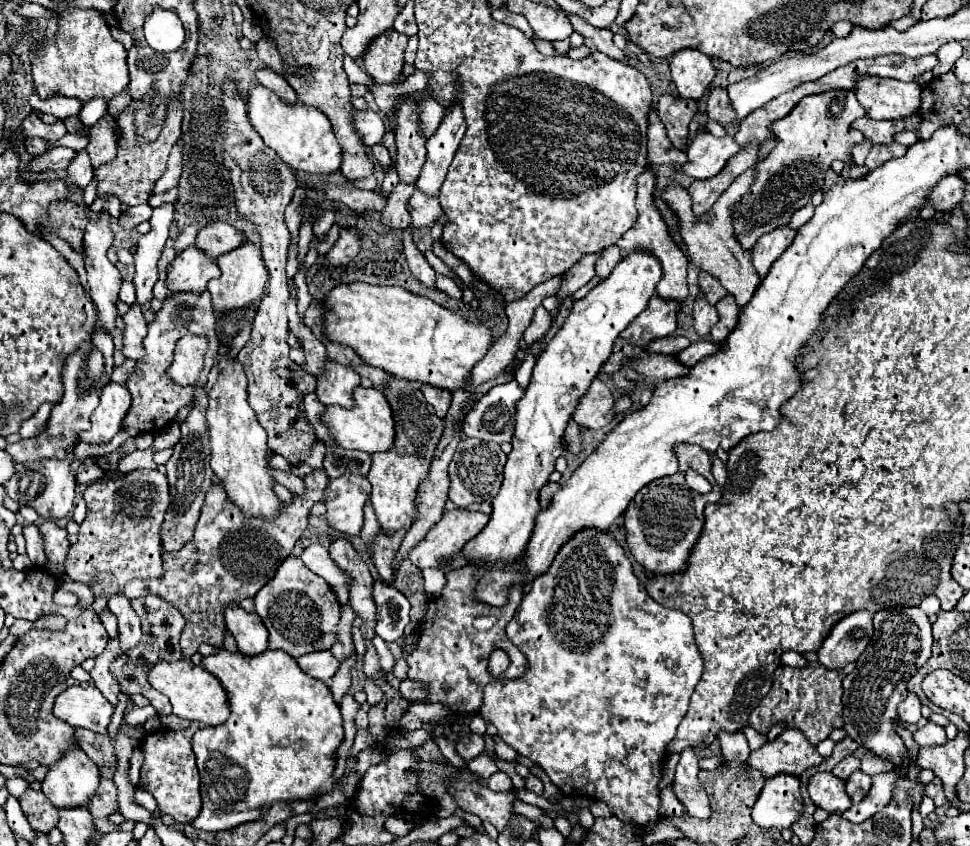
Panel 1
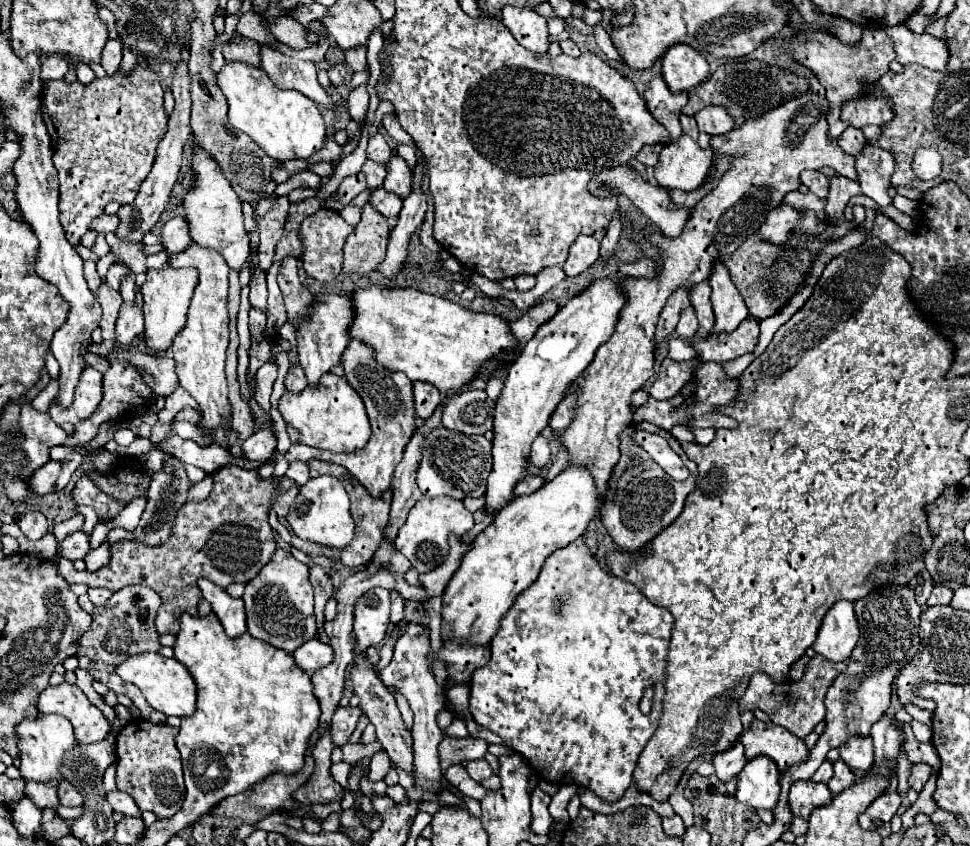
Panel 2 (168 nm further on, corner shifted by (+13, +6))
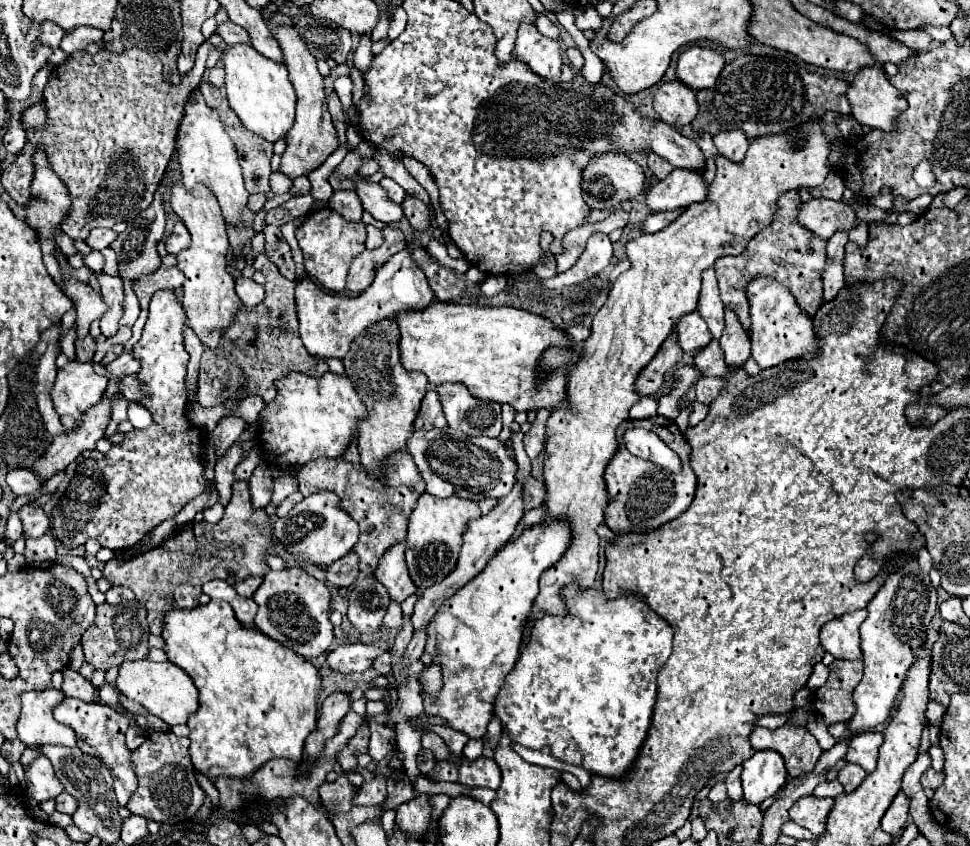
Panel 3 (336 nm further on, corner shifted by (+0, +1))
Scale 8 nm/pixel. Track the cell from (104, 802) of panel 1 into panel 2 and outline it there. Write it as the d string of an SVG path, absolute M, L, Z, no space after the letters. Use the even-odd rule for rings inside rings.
M67 780L59 784L59 798L63 800L63 806L81 806L85 800L85 796Z

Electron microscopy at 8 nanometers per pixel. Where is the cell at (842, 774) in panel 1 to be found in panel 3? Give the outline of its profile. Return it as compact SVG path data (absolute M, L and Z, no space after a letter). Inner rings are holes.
M824 781L824 783L820 783L814 791L812 791L812 795L814 797L836 797L836 795L840 795L844 791L844 787L838 783L838 781Z

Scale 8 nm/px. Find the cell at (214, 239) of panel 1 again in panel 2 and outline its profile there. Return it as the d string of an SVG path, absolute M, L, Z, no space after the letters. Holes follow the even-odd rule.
M175 216L171 218L161 232L161 242L165 246L165 250L169 254L179 254L183 250L187 250L193 242L191 234L189 234L189 222L183 216Z

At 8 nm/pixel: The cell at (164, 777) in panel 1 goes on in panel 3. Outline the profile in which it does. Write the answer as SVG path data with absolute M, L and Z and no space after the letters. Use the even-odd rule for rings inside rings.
M150 733L146 741L136 751L132 751L138 789L126 805L130 813L172 825L182 823L200 809L206 793L198 787L194 779L194 767L190 761L188 747L190 747L188 737L176 737L174 733Z

